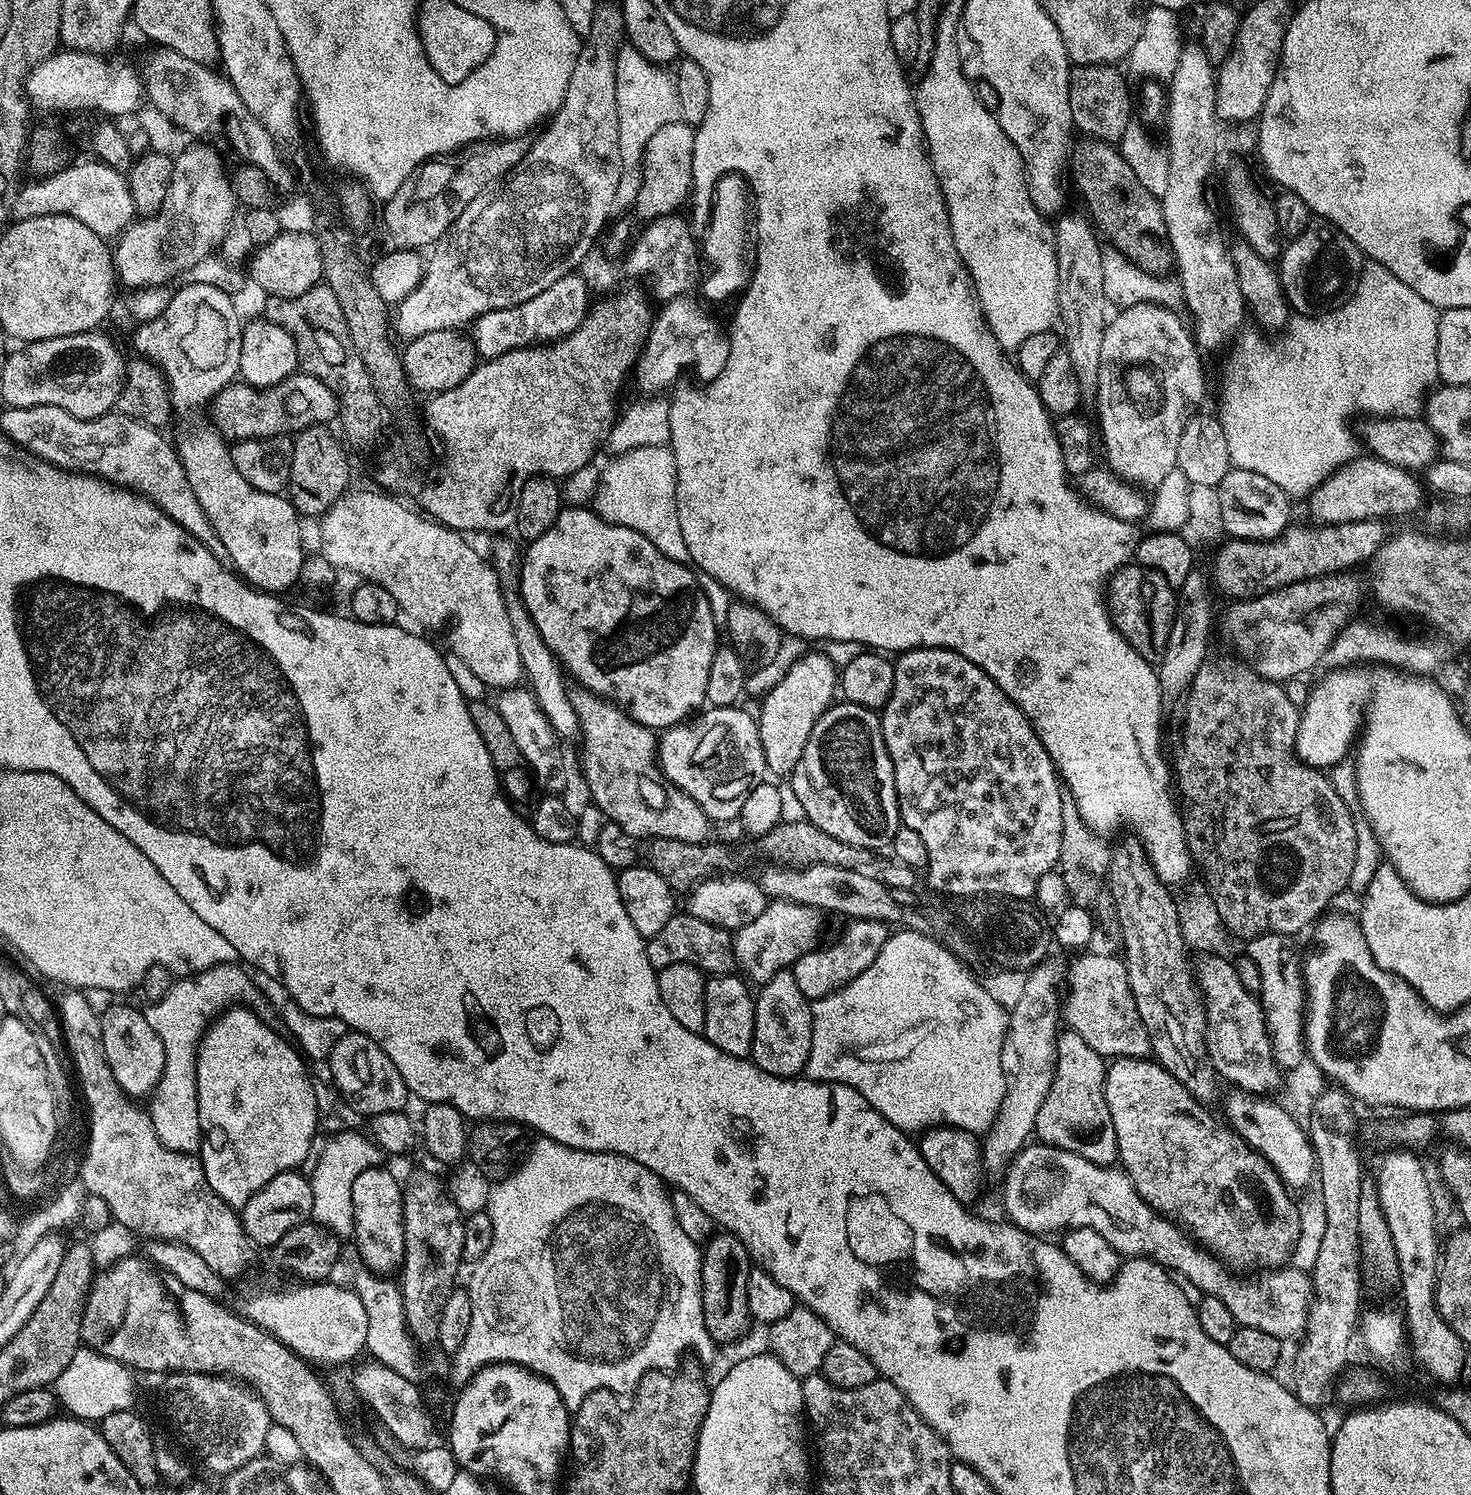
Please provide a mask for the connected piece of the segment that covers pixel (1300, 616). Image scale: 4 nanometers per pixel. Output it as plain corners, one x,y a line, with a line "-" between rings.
1352,575
1310,577
1234,603
1228,612
1228,632
1236,643
1235,651
1245,661
1254,662
1256,672
1267,680
1289,682
1310,671
1327,657
1328,647
1355,617
1352,615
1364,596
1364,588

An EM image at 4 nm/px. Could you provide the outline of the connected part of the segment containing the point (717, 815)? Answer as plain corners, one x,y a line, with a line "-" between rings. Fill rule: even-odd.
741,707
713,708
701,720
689,718
681,723
665,728
658,736
658,763
668,783
678,786
714,822
727,822
737,819
749,792
761,783
766,776
765,756
759,736
757,719

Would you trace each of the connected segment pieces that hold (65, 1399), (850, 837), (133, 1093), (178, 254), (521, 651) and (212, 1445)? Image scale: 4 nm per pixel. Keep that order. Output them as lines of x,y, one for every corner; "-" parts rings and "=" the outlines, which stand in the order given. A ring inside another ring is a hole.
80,1347
68,1368
60,1374
54,1383
54,1391
59,1403
66,1406
67,1412
75,1419
85,1422
99,1422
107,1414
118,1410
132,1408
134,1403
134,1380
131,1369
124,1364
114,1362
105,1356
98,1355
92,1348
=
836,702
827,708
810,731
806,748
790,775
790,783
794,794
798,794
798,802
802,802
807,821
844,843
871,850
887,849
902,826
896,801
894,766
882,738
880,717
873,709
847,702
=
112,1004
108,1009
103,1009
100,1025
102,1026
102,1050
106,1050
106,1062
110,1062
110,1070
120,1089
129,1098
151,1097
162,1078
162,1070
164,1069
162,1038
158,1038
158,1034
154,1034
154,1026
150,1026
150,1022
146,1022
144,1013
139,1007
137,1009
131,1008
128,1004
=
188,148
174,160
174,174
166,202
152,216
137,219
120,233
114,244
114,263
119,283
139,290
167,286
175,276
191,273
224,240
238,201
229,177
212,148
=
518,598
509,599
508,613
510,614
510,626
514,626
514,642
518,642
518,654
522,658
527,687
532,689
534,698
538,698
538,706
542,706
542,714
546,714
550,726
554,726
557,734
562,738
572,735
575,737
580,731
580,723
578,722
578,714
572,705
570,691
568,692
567,686
564,685
566,673
561,668
560,661
542,642
542,638
522,601
=
174,1372
163,1377
164,1380
164,1416
172,1427
172,1432
209,1468
217,1472
220,1478
238,1471
243,1464
257,1459
268,1440
268,1431
274,1428
274,1421
268,1415
264,1399
253,1392
247,1384
229,1378
224,1374
211,1372

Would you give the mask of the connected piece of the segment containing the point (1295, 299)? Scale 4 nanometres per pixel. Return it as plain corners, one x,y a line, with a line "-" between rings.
1312,222
1283,249
1278,260
1280,284
1284,287
1284,297
1288,299
1289,309
1297,316
1324,316
1333,311
1334,306
1343,304
1354,294
1365,263
1366,257
1359,246
1350,242
1350,238
1346,238
1346,234
1342,234
1339,228
1327,222

